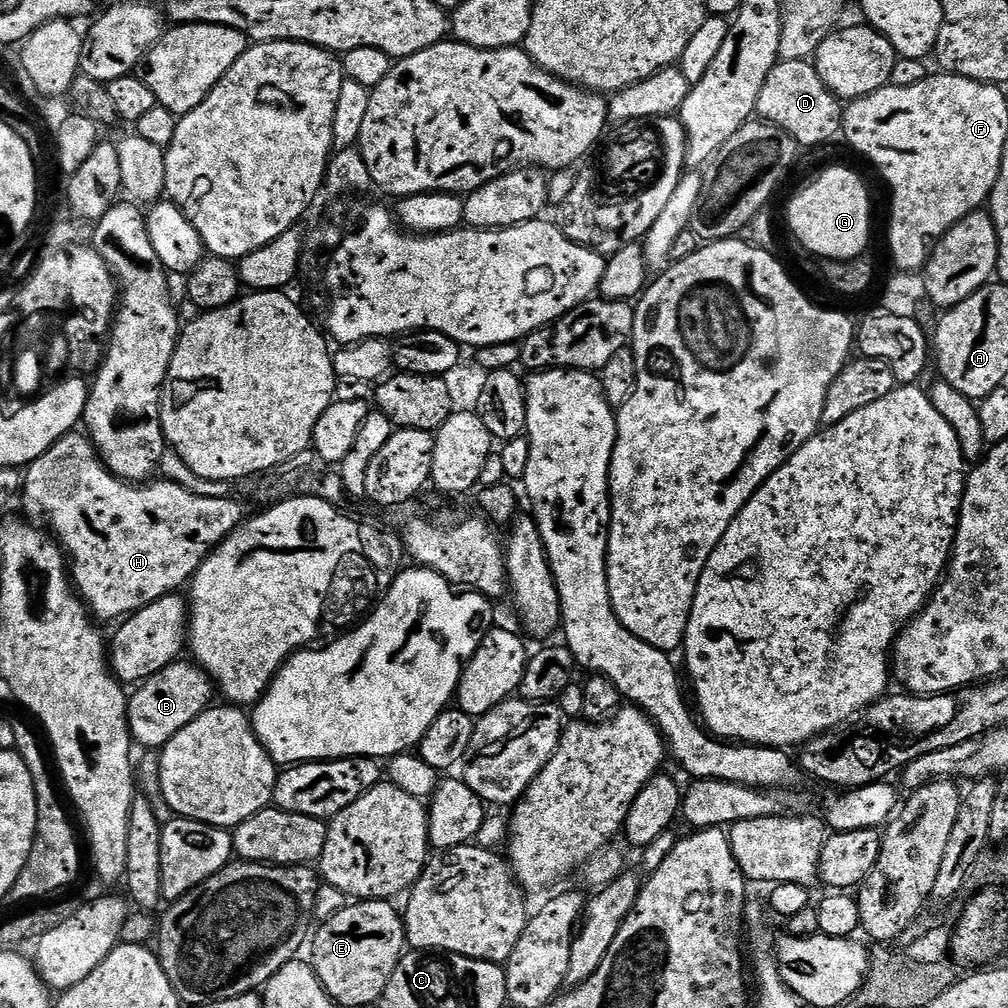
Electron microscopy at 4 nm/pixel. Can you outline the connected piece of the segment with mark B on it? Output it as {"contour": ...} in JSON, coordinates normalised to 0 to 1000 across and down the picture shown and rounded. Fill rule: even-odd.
{"contour":[[[176,657],[165,661],[148,675],[142,676],[127,692],[127,722],[132,735],[143,744],[158,744],[196,712],[211,697],[210,672],[193,657]]]}

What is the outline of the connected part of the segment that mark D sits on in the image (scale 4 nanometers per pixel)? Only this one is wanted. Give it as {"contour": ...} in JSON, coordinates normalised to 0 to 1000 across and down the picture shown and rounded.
{"contour":[[[801,59],[774,60],[769,63],[752,93],[749,114],[787,135],[795,148],[810,147],[819,142],[835,127],[834,100],[815,81],[809,66]]]}

